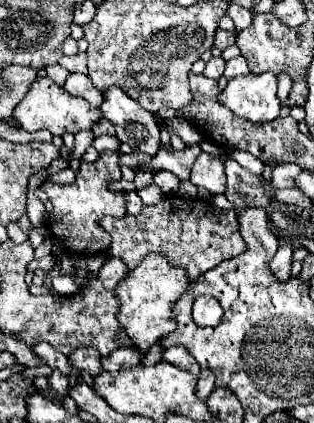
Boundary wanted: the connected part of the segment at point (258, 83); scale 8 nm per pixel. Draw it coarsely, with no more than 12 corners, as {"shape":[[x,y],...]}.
{"shape":[[278,73],[230,79],[220,103],[254,123],[276,119]]}

